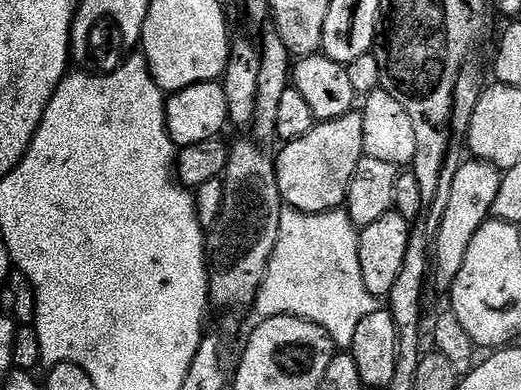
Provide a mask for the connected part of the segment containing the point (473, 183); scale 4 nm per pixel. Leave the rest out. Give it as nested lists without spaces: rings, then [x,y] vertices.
[[[474,158],[468,159],[453,177],[449,206],[445,209],[445,218],[441,218],[441,230],[433,238],[433,280],[435,276],[435,284],[443,294],[450,293],[457,274],[461,274],[473,234],[477,234],[477,230],[481,230],[483,223],[494,213],[502,181],[503,172],[500,169]]]

